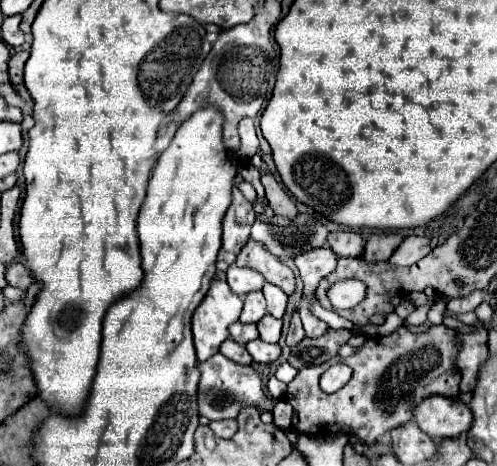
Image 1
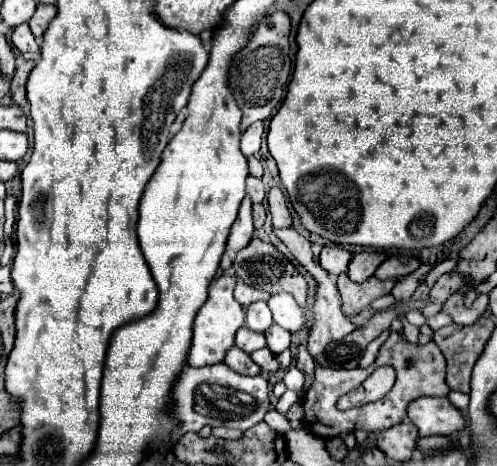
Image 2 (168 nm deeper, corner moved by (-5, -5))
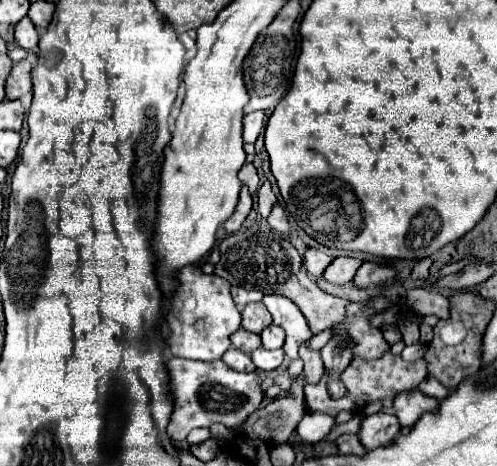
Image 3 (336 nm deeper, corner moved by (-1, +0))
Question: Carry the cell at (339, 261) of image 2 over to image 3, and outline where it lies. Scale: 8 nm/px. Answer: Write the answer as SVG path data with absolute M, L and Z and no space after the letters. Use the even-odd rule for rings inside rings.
M308 249L306 255L304 255L304 265L306 265L306 271L314 277L322 277L322 273L326 271L326 267L332 263L332 257L318 251L318 249Z

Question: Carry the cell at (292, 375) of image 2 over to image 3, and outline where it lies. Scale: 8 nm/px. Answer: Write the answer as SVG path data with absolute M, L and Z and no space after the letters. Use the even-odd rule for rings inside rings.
M266 295L262 303L268 307L274 325L280 325L286 331L286 343L282 347L285 355L291 359L299 358L298 345L312 337L310 327L306 325L306 317L302 317L302 311L282 295Z

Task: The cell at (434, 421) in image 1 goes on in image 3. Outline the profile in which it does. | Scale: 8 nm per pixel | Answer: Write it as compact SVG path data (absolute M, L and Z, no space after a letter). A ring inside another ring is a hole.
M414 389L414 391L406 391L400 393L394 399L394 413L400 421L400 425L404 427L412 427L424 413L436 413L438 411L438 399L424 395L422 391Z

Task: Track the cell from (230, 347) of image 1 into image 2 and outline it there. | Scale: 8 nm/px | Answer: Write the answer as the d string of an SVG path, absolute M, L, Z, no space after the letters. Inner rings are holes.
M232 346L232 348L228 350L224 362L226 362L234 372L238 372L238 374L246 374L246 376L256 376L256 374L260 374L260 366L254 364L252 358L250 358L246 352L242 352L240 348L236 348L236 346Z

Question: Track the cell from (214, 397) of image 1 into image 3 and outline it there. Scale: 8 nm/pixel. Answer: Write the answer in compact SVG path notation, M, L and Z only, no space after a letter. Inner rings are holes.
M172 357L166 367L170 379L170 397L174 403L166 433L172 441L184 441L194 427L210 427L212 423L236 427L260 407L260 401L264 397L264 391L260 387L262 379L258 373L238 373L220 359L206 363Z

